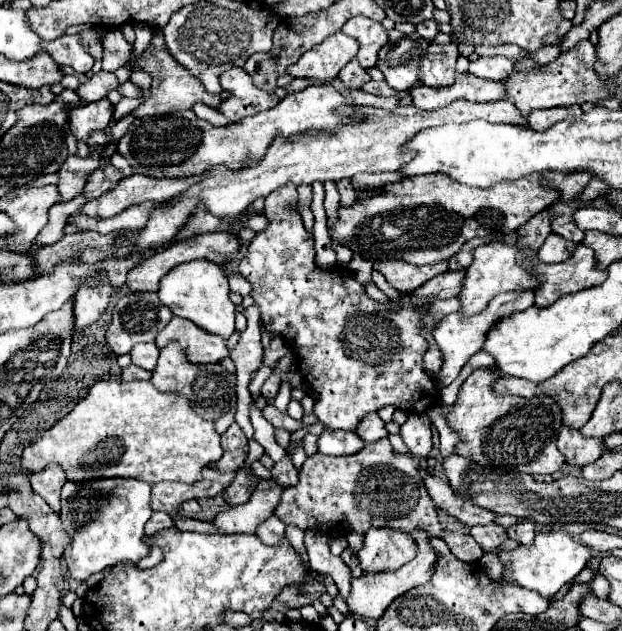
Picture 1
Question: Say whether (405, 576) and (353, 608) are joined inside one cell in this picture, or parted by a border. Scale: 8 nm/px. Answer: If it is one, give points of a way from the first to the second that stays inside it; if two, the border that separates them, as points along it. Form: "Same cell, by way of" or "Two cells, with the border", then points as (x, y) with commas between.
Same cell, by way of (379, 590)

